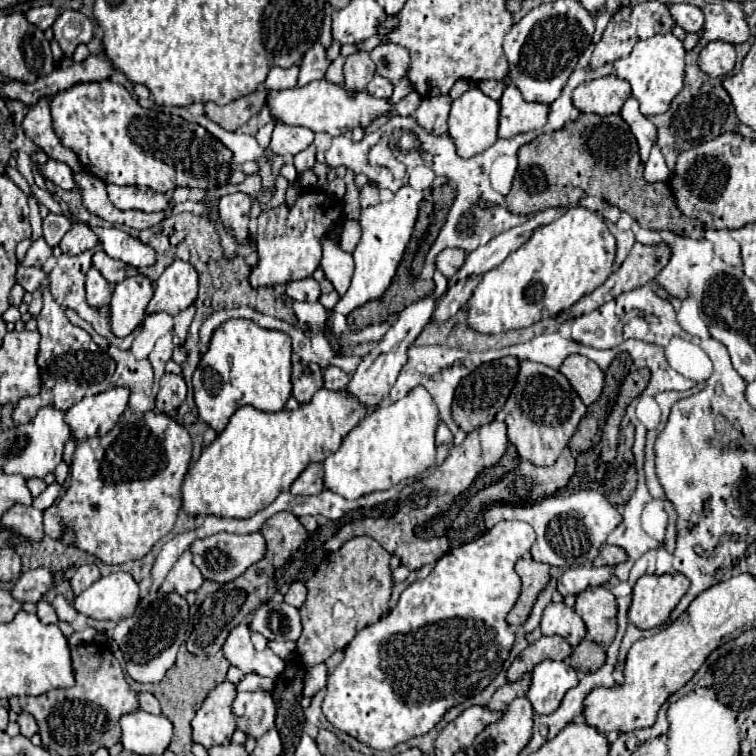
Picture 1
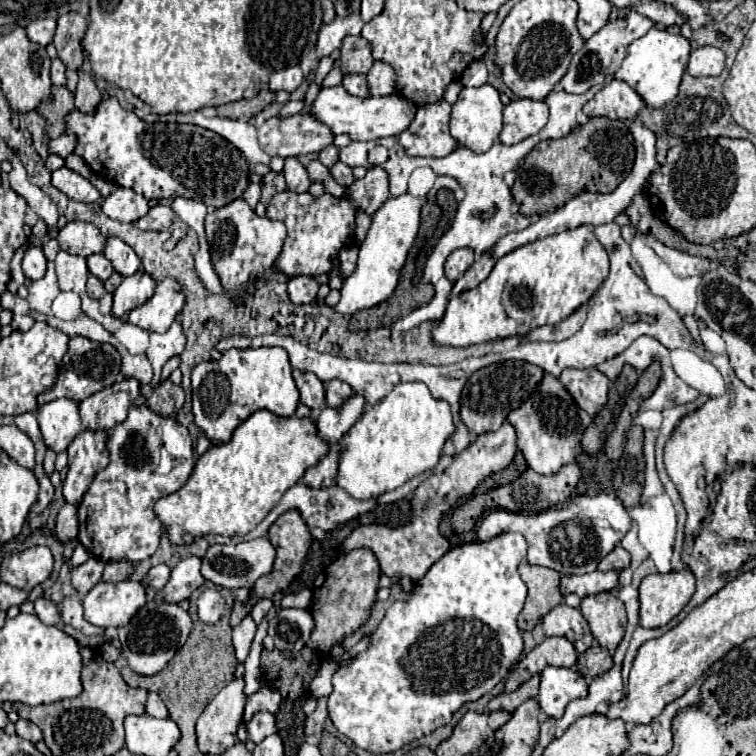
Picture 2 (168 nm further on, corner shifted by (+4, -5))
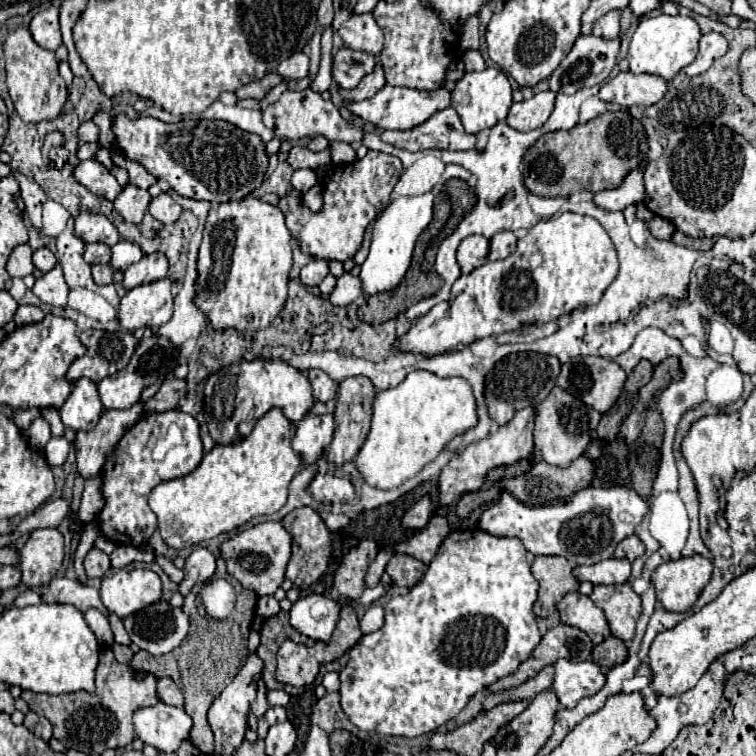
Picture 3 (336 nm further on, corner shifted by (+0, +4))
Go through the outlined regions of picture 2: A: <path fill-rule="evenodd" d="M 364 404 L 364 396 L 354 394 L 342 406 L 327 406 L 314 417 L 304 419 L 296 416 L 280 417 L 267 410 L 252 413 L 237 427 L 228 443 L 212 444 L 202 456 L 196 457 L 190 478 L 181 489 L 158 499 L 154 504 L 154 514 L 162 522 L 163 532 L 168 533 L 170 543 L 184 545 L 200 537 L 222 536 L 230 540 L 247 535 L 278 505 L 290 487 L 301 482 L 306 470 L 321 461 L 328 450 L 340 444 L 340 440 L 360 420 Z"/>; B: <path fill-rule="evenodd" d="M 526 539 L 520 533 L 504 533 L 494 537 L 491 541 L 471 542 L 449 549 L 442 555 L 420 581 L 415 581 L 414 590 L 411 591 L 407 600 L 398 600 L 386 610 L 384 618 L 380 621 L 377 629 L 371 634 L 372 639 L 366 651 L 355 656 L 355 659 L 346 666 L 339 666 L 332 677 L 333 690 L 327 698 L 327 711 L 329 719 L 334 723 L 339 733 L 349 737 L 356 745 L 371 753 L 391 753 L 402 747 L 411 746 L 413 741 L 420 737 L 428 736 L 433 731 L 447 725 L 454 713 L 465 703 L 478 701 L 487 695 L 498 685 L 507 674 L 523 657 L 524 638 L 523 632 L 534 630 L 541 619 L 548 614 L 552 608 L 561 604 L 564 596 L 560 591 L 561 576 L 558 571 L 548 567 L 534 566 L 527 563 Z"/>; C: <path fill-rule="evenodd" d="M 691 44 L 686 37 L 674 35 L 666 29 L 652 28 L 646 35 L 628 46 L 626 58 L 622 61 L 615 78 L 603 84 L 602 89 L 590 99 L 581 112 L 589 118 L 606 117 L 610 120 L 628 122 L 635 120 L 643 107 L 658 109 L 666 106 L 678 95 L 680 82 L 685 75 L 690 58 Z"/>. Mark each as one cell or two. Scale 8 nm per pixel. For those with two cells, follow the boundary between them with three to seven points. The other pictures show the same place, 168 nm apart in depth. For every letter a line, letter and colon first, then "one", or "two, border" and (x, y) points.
A: two, border (314, 417), (313, 422), (316, 433), (331, 447)
B: two, border (525, 559), (518, 566), (518, 574), (526, 586), (525, 601), (516, 620), (522, 632)
C: two, border (615, 78), (625, 81), (647, 106)

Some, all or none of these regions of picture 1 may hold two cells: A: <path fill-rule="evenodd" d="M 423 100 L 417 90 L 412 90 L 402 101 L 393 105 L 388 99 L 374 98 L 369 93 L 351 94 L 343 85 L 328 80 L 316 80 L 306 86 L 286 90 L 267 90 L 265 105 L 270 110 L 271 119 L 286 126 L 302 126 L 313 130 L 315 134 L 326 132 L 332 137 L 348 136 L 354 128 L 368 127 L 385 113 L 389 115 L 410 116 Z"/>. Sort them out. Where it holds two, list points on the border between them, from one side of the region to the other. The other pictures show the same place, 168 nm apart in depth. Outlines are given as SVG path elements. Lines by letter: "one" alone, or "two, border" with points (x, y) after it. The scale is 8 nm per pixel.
A: one

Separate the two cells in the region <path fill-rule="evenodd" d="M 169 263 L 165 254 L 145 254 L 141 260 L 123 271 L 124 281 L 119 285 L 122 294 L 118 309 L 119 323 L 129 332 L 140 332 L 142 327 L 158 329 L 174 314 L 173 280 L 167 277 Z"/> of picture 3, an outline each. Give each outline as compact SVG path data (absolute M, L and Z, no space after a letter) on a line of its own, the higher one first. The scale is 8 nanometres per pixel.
M145 254L141 260L123 271L124 281L119 286L122 292L130 291L138 286L167 278L168 272L169 263L165 254Z
M169 277L122 292L118 309L119 323L129 332L142 327L158 329L174 314L174 294Z

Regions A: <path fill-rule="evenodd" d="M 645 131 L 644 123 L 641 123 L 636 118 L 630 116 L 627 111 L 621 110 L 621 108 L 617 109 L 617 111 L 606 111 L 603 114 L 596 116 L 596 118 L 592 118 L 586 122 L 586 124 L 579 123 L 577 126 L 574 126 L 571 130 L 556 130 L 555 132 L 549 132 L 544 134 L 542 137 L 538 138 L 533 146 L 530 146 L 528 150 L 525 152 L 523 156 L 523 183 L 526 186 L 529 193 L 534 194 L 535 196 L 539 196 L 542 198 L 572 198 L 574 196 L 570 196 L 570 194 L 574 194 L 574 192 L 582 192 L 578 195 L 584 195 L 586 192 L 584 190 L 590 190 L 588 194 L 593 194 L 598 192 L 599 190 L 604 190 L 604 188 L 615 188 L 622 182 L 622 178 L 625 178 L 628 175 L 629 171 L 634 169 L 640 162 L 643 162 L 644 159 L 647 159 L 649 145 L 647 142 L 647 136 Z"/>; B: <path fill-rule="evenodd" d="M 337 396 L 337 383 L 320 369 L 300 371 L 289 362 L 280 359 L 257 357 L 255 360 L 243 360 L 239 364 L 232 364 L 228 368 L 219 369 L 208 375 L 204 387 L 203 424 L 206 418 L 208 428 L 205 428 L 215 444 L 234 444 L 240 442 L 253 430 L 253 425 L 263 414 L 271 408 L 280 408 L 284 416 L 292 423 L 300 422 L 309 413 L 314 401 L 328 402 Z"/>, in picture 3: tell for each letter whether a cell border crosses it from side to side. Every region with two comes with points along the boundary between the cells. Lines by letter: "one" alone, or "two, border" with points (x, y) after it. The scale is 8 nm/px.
A: one
B: two, border (306, 372), (306, 377), (312, 389), (312, 397), (315, 400)

